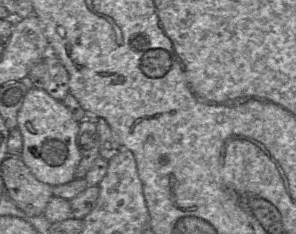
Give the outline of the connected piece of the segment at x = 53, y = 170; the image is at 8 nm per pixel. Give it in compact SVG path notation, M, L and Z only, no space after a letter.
M32 87L27 91L17 120L17 128L23 141L20 157L39 181L57 186L76 178L75 173L80 162L77 145L79 122L62 101L53 98L45 89Z

